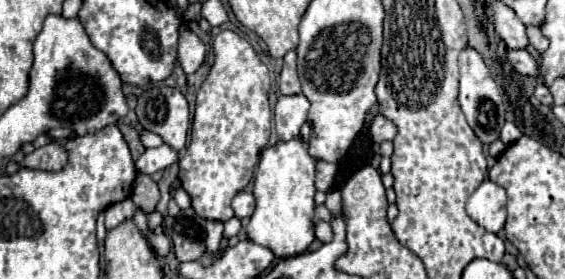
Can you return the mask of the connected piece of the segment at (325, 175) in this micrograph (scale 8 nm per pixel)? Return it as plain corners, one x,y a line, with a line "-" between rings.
319,160
319,162
317,162
317,180
315,180
317,190
323,190
323,192
331,190
335,184
338,171
339,166
337,164
329,164
329,162

